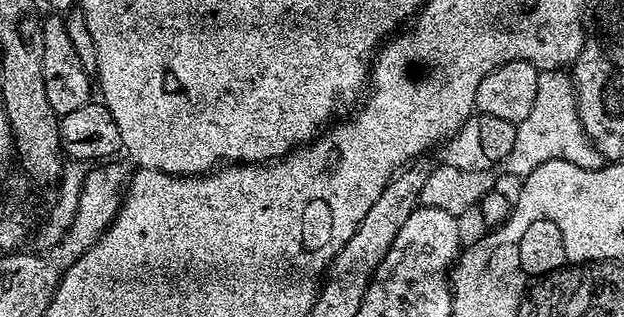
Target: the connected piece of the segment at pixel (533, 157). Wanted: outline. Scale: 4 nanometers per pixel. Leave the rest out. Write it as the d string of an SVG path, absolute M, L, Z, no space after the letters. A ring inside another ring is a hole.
M561 69L541 72L539 93L535 93L535 109L531 109L531 113L527 113L527 117L517 124L515 145L503 160L503 167L513 175L524 177L547 161L571 161L571 165L579 165L579 169L592 171L597 171L607 163L599 149L593 147L593 142L579 121L577 94L573 92L572 78Z

